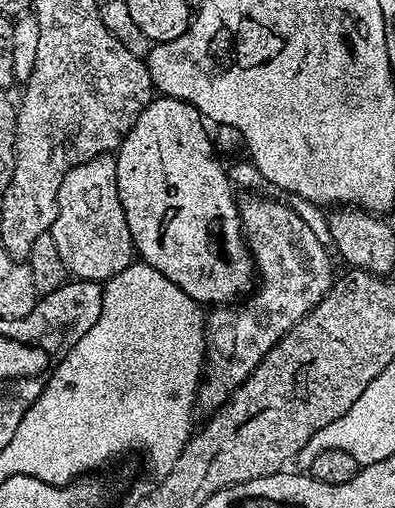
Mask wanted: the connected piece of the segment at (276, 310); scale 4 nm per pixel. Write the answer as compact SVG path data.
M249 194L245 199L240 199L239 209L241 231L253 255L259 285L252 296L244 299L245 307L241 307L241 304L221 304L208 311L205 375L197 388L200 409L202 406L206 412L212 411L215 404L224 403L243 384L243 380L255 372L277 339L305 314L311 313L335 281L324 244L291 207L273 198Z

